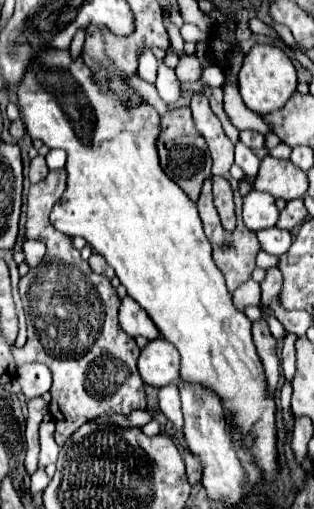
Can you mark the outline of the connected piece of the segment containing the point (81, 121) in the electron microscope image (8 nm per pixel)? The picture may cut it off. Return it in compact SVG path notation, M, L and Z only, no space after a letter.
M44 50L44 54L40 52L38 58L30 62L28 74L18 86L18 104L28 134L40 138L48 148L62 148L68 154L68 188L52 208L52 226L68 236L84 238L106 258L130 298L146 310L160 336L180 352L182 382L196 382L218 394L228 426L242 434L242 446L260 468L262 480L272 482L280 470L276 450L276 402L268 394L266 374L252 342L252 322L232 304L224 276L212 260L212 248L204 236L196 204L160 170L156 152L158 112L146 102L134 110L126 110L116 96L108 96L104 88L94 84L92 72L82 58L70 60L68 50Z

